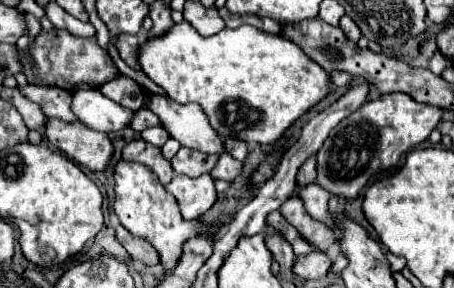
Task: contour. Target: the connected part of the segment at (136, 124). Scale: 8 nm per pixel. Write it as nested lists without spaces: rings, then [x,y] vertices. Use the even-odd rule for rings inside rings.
[[[139,109],[139,111],[135,111],[135,117],[133,117],[129,127],[135,129],[135,131],[143,131],[143,129],[155,127],[155,125],[161,125],[159,117],[153,111],[149,111],[149,109]]]

